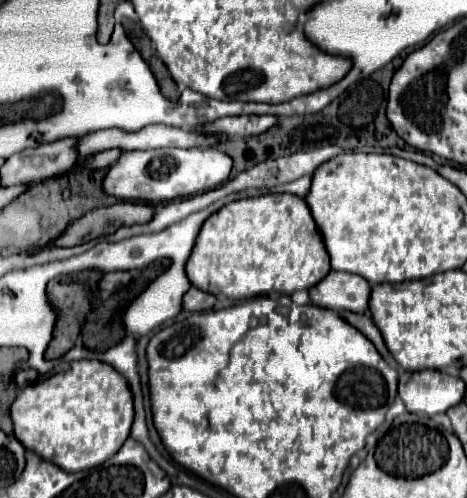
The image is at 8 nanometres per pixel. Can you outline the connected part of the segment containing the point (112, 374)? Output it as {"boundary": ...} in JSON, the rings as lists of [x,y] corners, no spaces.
{"boundary":[[[76,360],[66,372],[20,390],[12,408],[14,434],[26,450],[48,458],[66,472],[80,472],[112,458],[130,436],[134,422],[128,380],[102,360]]]}

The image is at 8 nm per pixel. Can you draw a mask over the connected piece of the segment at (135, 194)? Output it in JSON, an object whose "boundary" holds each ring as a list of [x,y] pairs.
{"boundary":[[[216,148],[206,150],[132,150],[124,152],[120,160],[108,170],[104,178],[104,190],[122,200],[146,200],[146,202],[170,202],[180,196],[194,196],[208,192],[224,184],[232,172],[234,160]]]}

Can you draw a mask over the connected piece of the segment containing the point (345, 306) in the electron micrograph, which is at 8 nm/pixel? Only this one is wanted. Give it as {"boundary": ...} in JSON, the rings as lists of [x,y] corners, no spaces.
{"boundary":[[[332,270],[324,282],[310,290],[310,300],[316,306],[336,312],[366,312],[370,302],[370,282],[358,274]]]}

